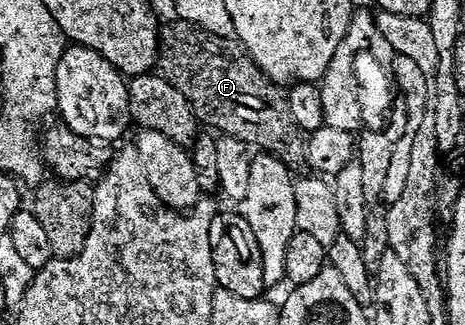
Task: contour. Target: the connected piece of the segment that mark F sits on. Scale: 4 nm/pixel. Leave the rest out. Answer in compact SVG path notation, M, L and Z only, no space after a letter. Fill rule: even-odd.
M177 19L160 32L159 74L186 97L199 124L275 155L297 178L313 174L308 159L309 138L294 121L287 94L262 73L235 38L214 38L201 27Z

